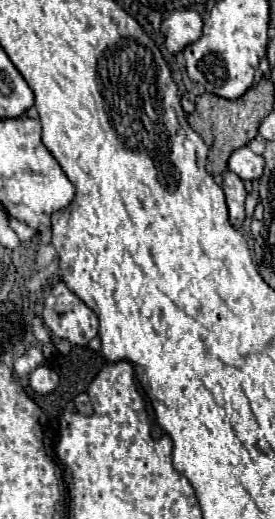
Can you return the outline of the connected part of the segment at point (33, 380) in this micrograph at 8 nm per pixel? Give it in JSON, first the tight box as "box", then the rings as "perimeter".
{"box":[30,366,58,394],"perimeter":[[[38,366],[32,374],[30,374],[30,386],[32,390],[36,390],[38,394],[48,394],[58,386],[58,374],[48,368],[48,366]]]}

